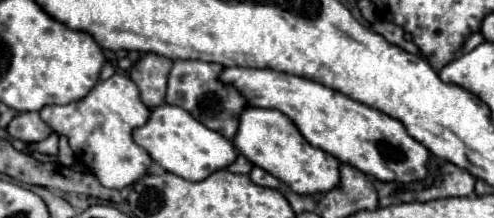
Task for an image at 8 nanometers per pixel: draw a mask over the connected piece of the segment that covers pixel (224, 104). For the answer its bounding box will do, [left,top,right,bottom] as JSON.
[165,61,247,139]

